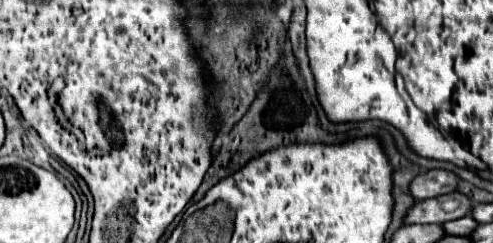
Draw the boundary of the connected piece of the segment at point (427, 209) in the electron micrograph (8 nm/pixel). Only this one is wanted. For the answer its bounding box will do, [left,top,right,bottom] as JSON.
[403,193,471,225]

